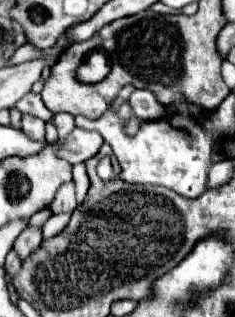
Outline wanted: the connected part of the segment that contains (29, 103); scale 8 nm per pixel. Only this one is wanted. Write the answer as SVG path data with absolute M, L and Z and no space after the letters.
M32 92L26 94L24 98L20 98L20 102L16 102L16 108L18 108L22 114L32 114L32 116L42 118L44 122L48 122L48 120L54 118L54 114L44 106L42 98L40 98L38 94L32 94Z

